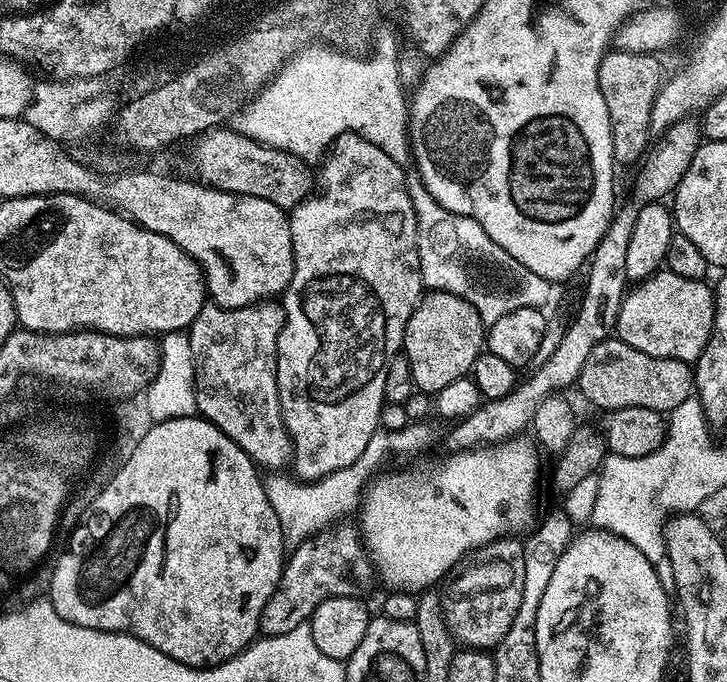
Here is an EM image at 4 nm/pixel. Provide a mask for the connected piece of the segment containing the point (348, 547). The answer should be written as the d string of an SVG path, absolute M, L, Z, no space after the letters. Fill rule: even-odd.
M348 522L322 531L317 536L309 536L301 544L291 549L296 560L304 556L308 560L308 608L317 608L328 596L355 596L374 580L372 561L362 543L362 537Z

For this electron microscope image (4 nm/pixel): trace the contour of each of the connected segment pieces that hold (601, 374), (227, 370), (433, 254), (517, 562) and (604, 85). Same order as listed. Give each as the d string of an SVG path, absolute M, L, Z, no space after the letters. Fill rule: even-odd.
M607 338L594 346L578 379L580 392L596 408L645 408L671 414L682 402L693 399L694 368L681 360L654 358L634 350L618 338Z
M269 298L244 308L223 308L211 302L187 329L196 367L196 411L221 428L253 462L280 470L292 453L284 426L276 381L278 334L284 325L283 303Z
M418 178L413 179L413 183L412 181L409 183L407 192L415 214L415 246L419 260L421 285L425 289L449 292L458 294L458 298L466 298L466 302L470 302L470 306L478 310L485 326L502 318L502 314L510 314L510 310L543 309L545 307L544 303L552 296L553 285L550 281L534 274L534 270L526 270L526 266L522 266L518 258L510 258L510 254L506 254L506 250L502 250L502 246L498 246L498 242L494 242L494 238L486 234L486 230L482 230L482 226L474 217L454 214L443 208L434 200Z
M516 538L495 540L468 553L439 589L441 614L457 645L492 650L506 638L518 606L522 606L522 578L526 574L523 543Z
M615 50L605 51L604 57L600 59L597 68L598 86L612 123L612 158L617 165L632 163L635 165L649 147L652 103L660 92L662 83L660 64L656 60L659 59L652 54L643 56Z

